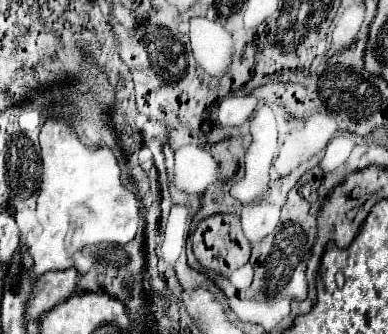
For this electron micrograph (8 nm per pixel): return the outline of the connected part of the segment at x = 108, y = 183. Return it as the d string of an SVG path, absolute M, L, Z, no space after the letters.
M48 119L40 131L40 147L42 147L42 187L38 195L38 209L36 209L36 227L24 235L22 245L26 253L32 257L32 273L34 277L48 273L48 271L60 271L72 267L72 253L80 251L86 245L94 243L128 243L134 239L138 231L138 215L140 215L140 203L136 201L134 193L122 185L122 171L114 157L114 153L104 149L90 149L80 143L76 137L76 131L66 123L58 119Z

